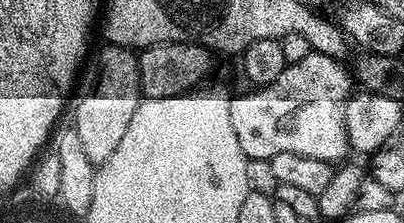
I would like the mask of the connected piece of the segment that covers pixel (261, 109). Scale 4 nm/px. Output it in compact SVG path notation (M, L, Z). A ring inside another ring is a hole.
M312 52L307 59L299 59L299 63L286 65L283 75L279 75L275 83L250 88L250 93L241 93L238 97L230 96L231 128L235 130L243 155L251 160L270 161L275 155L295 151L295 155L308 155L311 159L344 162L348 158L345 156L351 153L345 130L345 103L354 92L355 81L350 70L348 73L341 64L336 57Z

